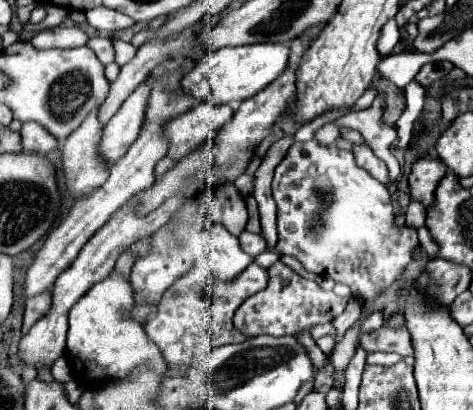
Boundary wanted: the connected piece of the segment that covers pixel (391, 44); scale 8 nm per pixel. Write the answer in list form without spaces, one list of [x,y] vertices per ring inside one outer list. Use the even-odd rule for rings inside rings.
[[[393,18],[383,26],[381,36],[377,40],[377,50],[379,50],[381,58],[389,56],[393,52],[397,42],[399,42],[399,30],[397,30],[397,24],[395,24],[395,19]]]

